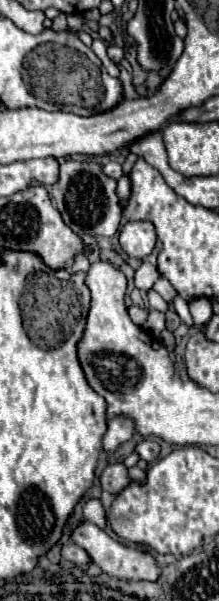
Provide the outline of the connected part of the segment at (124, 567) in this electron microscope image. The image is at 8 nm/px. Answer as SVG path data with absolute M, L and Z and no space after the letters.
M82 520L74 530L72 530L72 542L82 546L88 556L110 576L114 578L124 578L124 580L156 580L158 578L158 566L154 564L154 558L150 552L144 552L142 548L136 546L124 546L110 538L104 530L100 530L96 524Z

